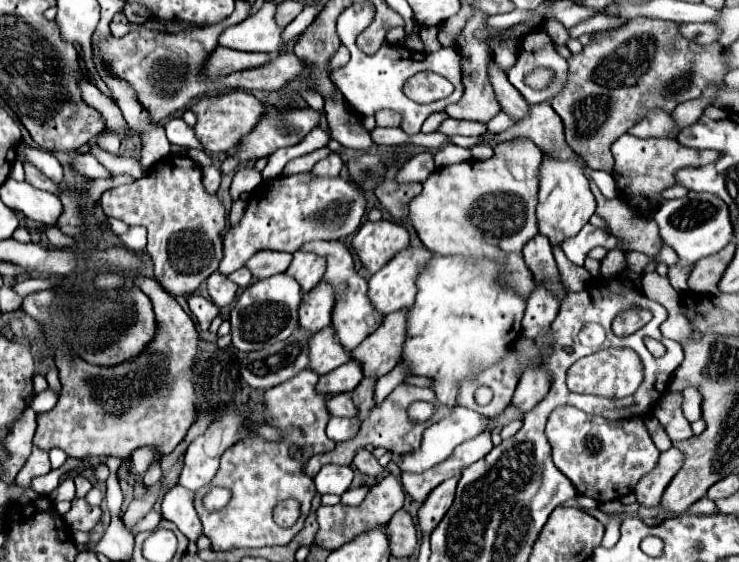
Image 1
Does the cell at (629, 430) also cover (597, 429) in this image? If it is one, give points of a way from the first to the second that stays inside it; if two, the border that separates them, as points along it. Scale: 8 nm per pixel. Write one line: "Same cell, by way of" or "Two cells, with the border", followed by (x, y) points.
Same cell, by way of (627, 427)

